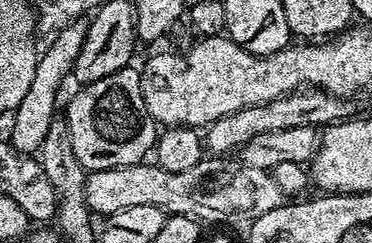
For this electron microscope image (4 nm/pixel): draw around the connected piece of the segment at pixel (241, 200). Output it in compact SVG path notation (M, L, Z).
M203 158L192 170L179 172L159 168L154 162L143 162L89 173L86 202L91 213L98 215L99 212L102 218L116 214L116 210L128 210L128 206L160 206L167 214L192 216L207 225L246 226L268 214L268 210L279 208L284 195L265 168L248 166L240 158Z

